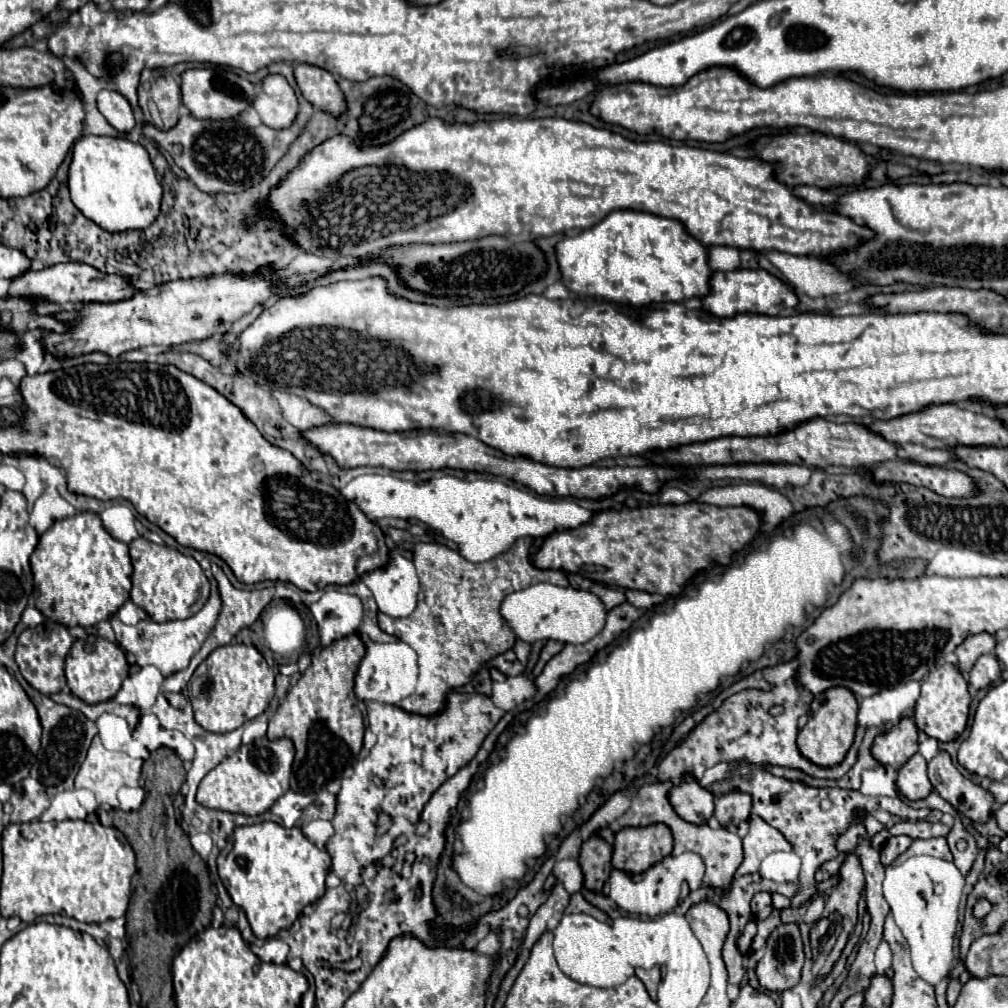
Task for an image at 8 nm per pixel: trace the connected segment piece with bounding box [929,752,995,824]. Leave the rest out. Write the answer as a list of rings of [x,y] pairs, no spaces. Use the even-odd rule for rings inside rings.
[[[939,752],[937,758],[929,762],[929,780],[937,794],[973,824],[985,824],[993,816],[995,796],[953,768],[947,752]]]

